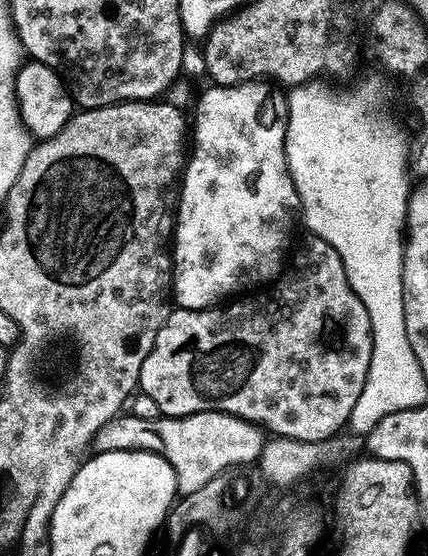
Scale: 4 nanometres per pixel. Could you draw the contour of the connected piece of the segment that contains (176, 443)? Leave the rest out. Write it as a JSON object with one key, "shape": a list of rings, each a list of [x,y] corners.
{"shape":[[[208,409],[186,417],[112,417],[106,425],[99,427],[93,437],[91,449],[93,453],[132,449],[144,453],[157,453],[163,459],[167,459],[167,463],[171,463],[171,471],[175,471],[177,480],[177,492],[184,495],[191,491],[199,491],[199,487],[211,483],[211,479],[219,477],[228,469],[252,466],[252,461],[254,464],[260,458],[264,442],[262,430],[258,426],[230,413]]]}

